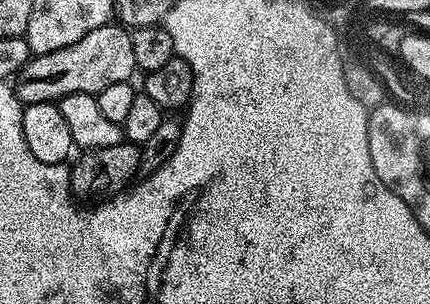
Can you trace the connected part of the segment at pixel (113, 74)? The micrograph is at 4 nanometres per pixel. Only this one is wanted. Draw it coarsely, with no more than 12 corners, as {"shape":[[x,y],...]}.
{"shape":[[108,23],[17,75],[24,105],[100,93],[136,73],[130,32]]}

